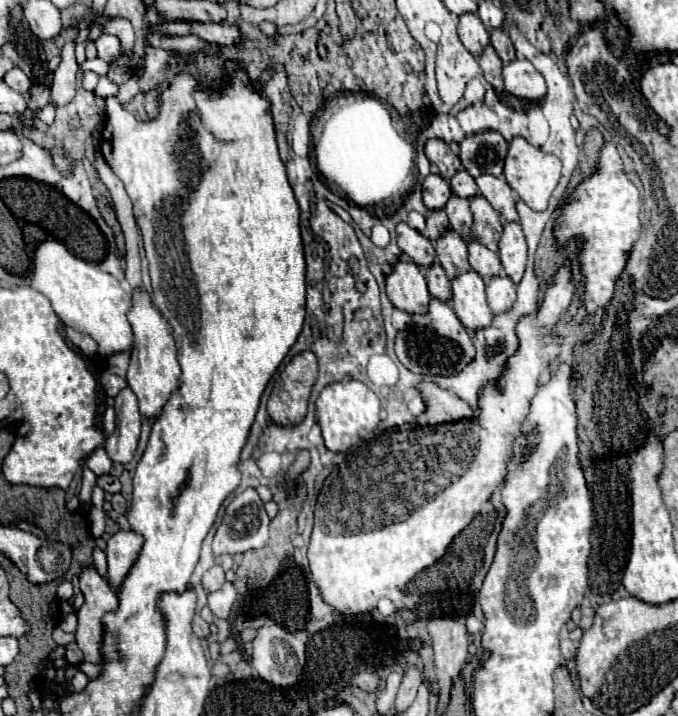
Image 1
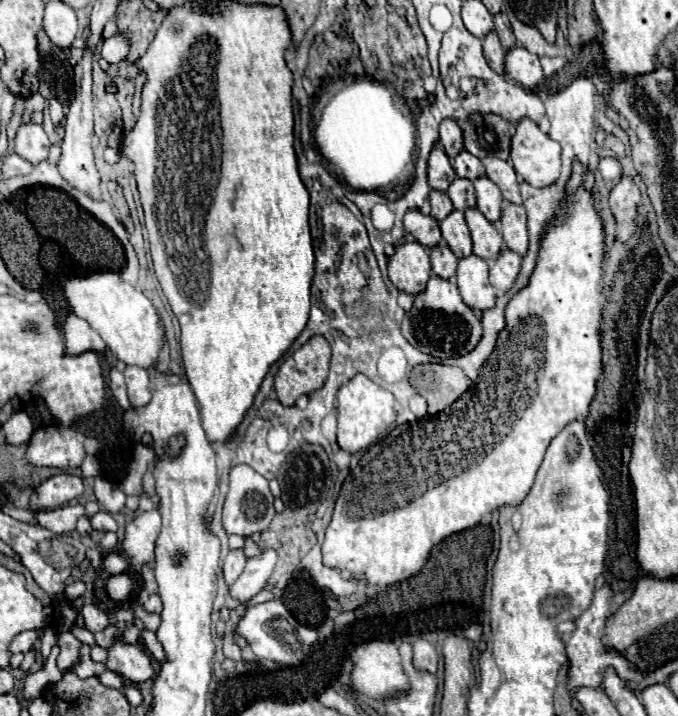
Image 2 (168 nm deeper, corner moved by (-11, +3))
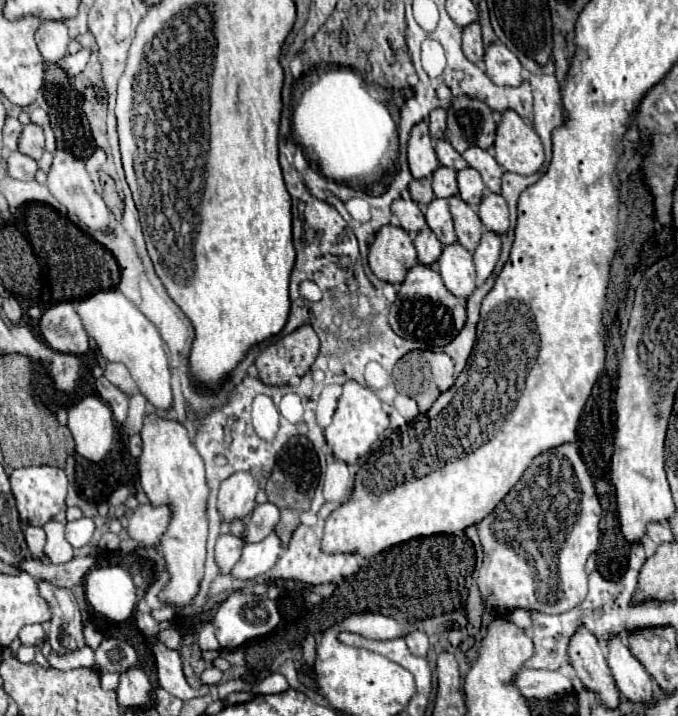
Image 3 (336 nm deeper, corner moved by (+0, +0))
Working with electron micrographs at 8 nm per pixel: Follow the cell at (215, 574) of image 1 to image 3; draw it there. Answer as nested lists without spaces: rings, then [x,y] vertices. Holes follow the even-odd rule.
[[[233,534],[219,536],[217,546],[215,546],[215,560],[217,560],[221,572],[231,572],[235,562],[241,558],[243,544],[245,542],[241,536],[233,536]]]

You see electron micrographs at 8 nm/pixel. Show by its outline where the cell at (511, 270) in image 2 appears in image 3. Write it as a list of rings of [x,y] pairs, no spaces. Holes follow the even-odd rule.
[[[483,232],[475,252],[473,252],[473,262],[475,262],[475,270],[477,270],[477,284],[483,284],[497,260],[499,260],[499,252],[501,252],[501,240],[499,240],[499,234],[497,232]]]

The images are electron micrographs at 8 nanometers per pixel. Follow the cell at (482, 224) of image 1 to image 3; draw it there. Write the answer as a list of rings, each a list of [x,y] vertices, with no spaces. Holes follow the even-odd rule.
[[[463,168],[457,172],[457,186],[459,186],[459,196],[477,210],[483,194],[485,194],[485,184],[481,180],[481,174],[475,168]]]

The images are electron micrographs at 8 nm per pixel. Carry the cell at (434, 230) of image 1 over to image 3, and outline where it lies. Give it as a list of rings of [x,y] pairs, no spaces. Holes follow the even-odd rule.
[[[429,178],[411,180],[409,192],[411,192],[411,198],[413,198],[415,202],[419,202],[421,206],[427,206],[427,204],[435,198],[435,194],[433,194],[433,190],[431,190],[431,180],[429,180]]]

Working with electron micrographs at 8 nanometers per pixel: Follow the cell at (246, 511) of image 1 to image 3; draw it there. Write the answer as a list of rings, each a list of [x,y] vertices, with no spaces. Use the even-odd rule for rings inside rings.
[[[235,472],[229,476],[219,490],[217,508],[225,516],[225,522],[245,518],[255,508],[255,494],[259,490],[257,480],[251,472]]]

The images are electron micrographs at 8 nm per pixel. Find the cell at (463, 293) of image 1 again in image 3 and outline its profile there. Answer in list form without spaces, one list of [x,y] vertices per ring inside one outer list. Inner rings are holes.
[[[453,242],[443,248],[439,260],[439,274],[449,288],[449,292],[457,294],[457,298],[465,300],[475,290],[475,266],[473,256],[459,242]]]

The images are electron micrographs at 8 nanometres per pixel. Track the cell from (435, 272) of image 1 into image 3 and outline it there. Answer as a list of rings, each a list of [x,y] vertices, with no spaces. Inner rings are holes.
[[[429,228],[419,230],[413,236],[413,244],[417,248],[417,260],[425,262],[427,266],[433,266],[437,262],[437,258],[441,256],[441,250],[443,250],[439,238]]]

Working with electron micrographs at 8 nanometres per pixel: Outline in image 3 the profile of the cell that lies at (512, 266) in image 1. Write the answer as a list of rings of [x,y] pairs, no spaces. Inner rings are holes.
[[[485,192],[481,204],[479,204],[479,218],[487,230],[493,230],[497,234],[507,232],[509,228],[509,210],[507,202],[501,194]]]

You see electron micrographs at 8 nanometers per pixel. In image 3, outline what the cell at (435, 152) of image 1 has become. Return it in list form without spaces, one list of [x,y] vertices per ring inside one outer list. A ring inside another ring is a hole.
[[[435,108],[431,112],[431,116],[429,116],[429,130],[431,130],[433,138],[443,138],[443,134],[445,134],[445,122],[447,122],[445,110],[443,108]]]

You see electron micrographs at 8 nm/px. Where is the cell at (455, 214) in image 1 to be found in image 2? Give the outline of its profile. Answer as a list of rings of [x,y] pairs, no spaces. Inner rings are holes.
[[[456,177],[454,183],[448,187],[448,197],[454,205],[454,209],[458,211],[466,211],[476,207],[476,193],[474,193],[474,185],[468,179],[460,179]]]

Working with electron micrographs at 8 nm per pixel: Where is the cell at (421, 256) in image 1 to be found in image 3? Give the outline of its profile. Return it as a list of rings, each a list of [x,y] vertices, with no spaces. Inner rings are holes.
[[[399,198],[399,200],[395,200],[395,202],[391,204],[391,210],[393,210],[393,214],[399,218],[401,228],[405,228],[407,232],[415,234],[417,230],[427,228],[427,222],[425,222],[423,210],[421,210],[421,206],[419,206],[417,202]]]

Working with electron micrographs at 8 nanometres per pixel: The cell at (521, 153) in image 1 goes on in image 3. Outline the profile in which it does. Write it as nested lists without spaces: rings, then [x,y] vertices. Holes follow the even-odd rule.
[[[505,110],[497,124],[495,160],[507,170],[523,176],[535,174],[545,160],[537,132],[523,122],[515,110]]]

